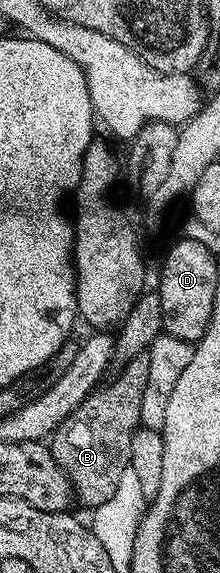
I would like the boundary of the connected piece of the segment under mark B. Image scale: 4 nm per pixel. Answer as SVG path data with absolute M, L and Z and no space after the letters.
M145 357L133 358L120 370L109 384L106 382L90 392L51 439L54 461L71 481L74 496L80 502L82 499L89 509L99 507L115 496L119 479L129 467L133 434L139 429L143 389L147 389L148 361Z

